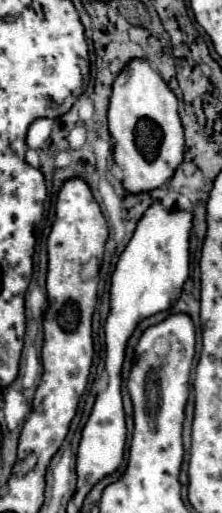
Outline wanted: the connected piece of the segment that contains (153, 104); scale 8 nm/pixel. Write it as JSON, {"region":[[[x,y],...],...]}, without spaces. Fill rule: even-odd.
{"region":[[[132,59],[116,77],[108,109],[108,129],[114,141],[114,161],[122,169],[122,183],[130,193],[162,187],[184,157],[178,99],[160,73],[144,59]]]}

